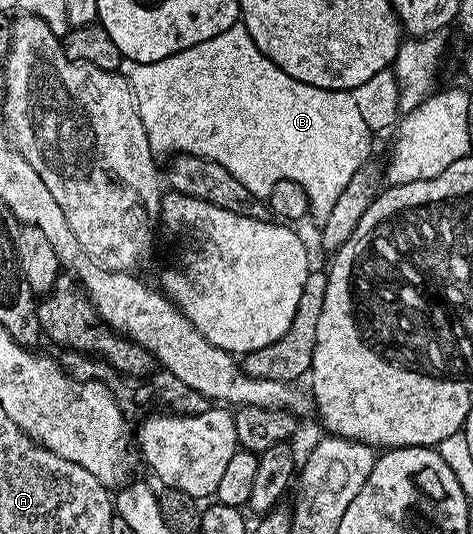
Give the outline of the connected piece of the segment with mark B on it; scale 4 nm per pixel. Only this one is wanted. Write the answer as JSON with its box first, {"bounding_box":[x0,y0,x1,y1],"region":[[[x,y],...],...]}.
{"bounding_box":[126,22,374,222],"region":[[[238,22],[234,26],[230,26],[230,30],[222,30],[222,34],[218,34],[206,42],[198,42],[198,46],[190,46],[170,58],[162,58],[158,62],[149,64],[132,62],[127,67],[126,79],[136,96],[142,126],[146,126],[146,138],[150,142],[153,153],[168,152],[167,154],[201,156],[210,162],[218,162],[218,166],[222,166],[227,172],[234,174],[234,178],[238,178],[238,182],[242,182],[242,186],[246,186],[246,190],[250,190],[250,194],[257,198],[266,198],[270,194],[270,190],[274,190],[274,182],[283,180],[298,182],[298,186],[302,186],[302,190],[306,190],[308,210],[311,219],[316,219],[316,222],[323,222],[326,218],[330,218],[330,210],[334,210],[334,202],[338,202],[338,194],[342,194],[342,190],[346,190],[346,182],[350,182],[350,178],[354,178],[354,174],[361,166],[369,163],[368,147],[371,146],[374,136],[366,126],[365,119],[362,118],[362,110],[358,110],[353,93],[310,86],[306,82],[298,82],[294,78],[290,78],[290,74],[286,74],[281,68],[274,66],[274,62],[270,62],[270,58],[266,58],[266,54],[262,54],[258,50],[254,38],[250,38],[243,22]]]}

